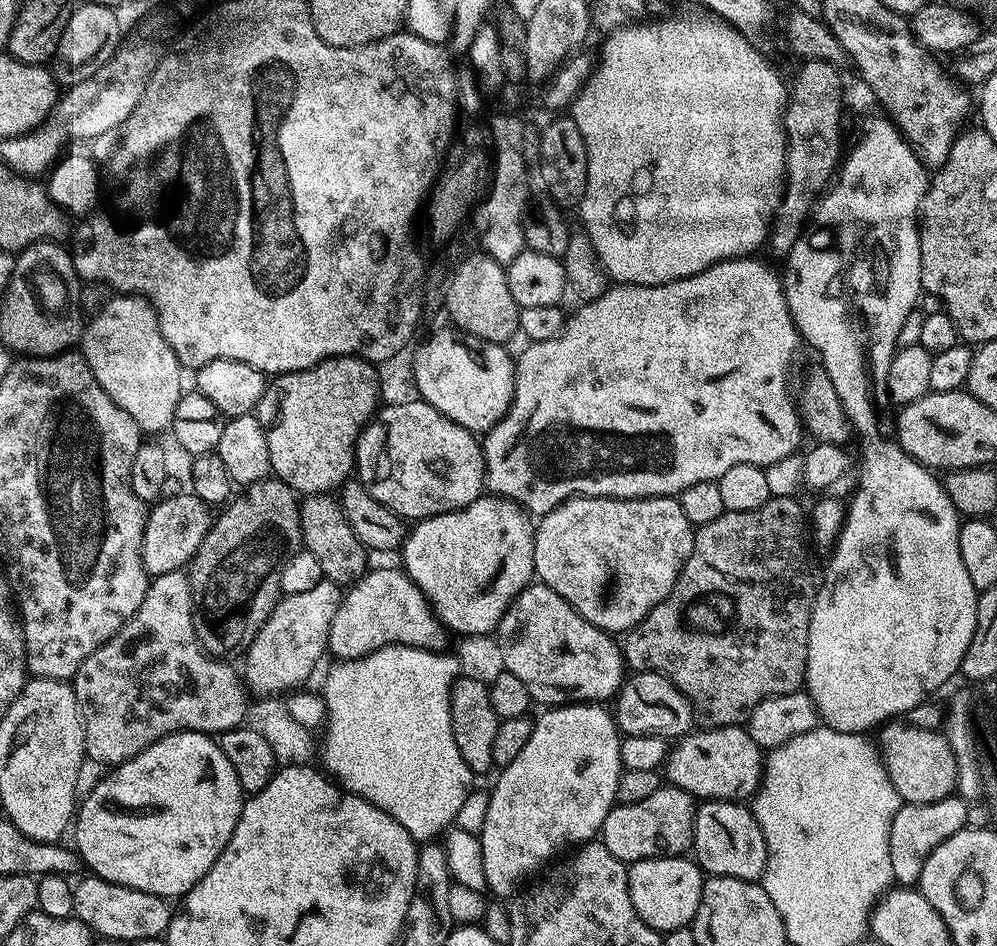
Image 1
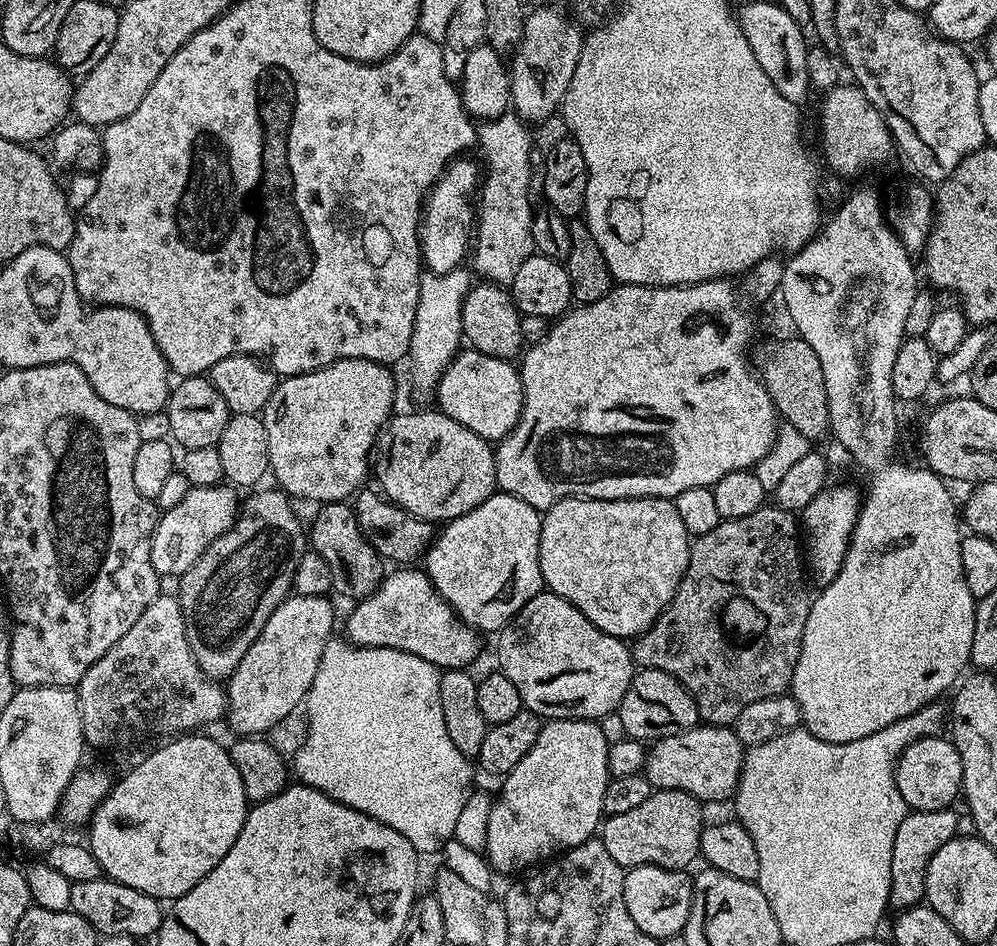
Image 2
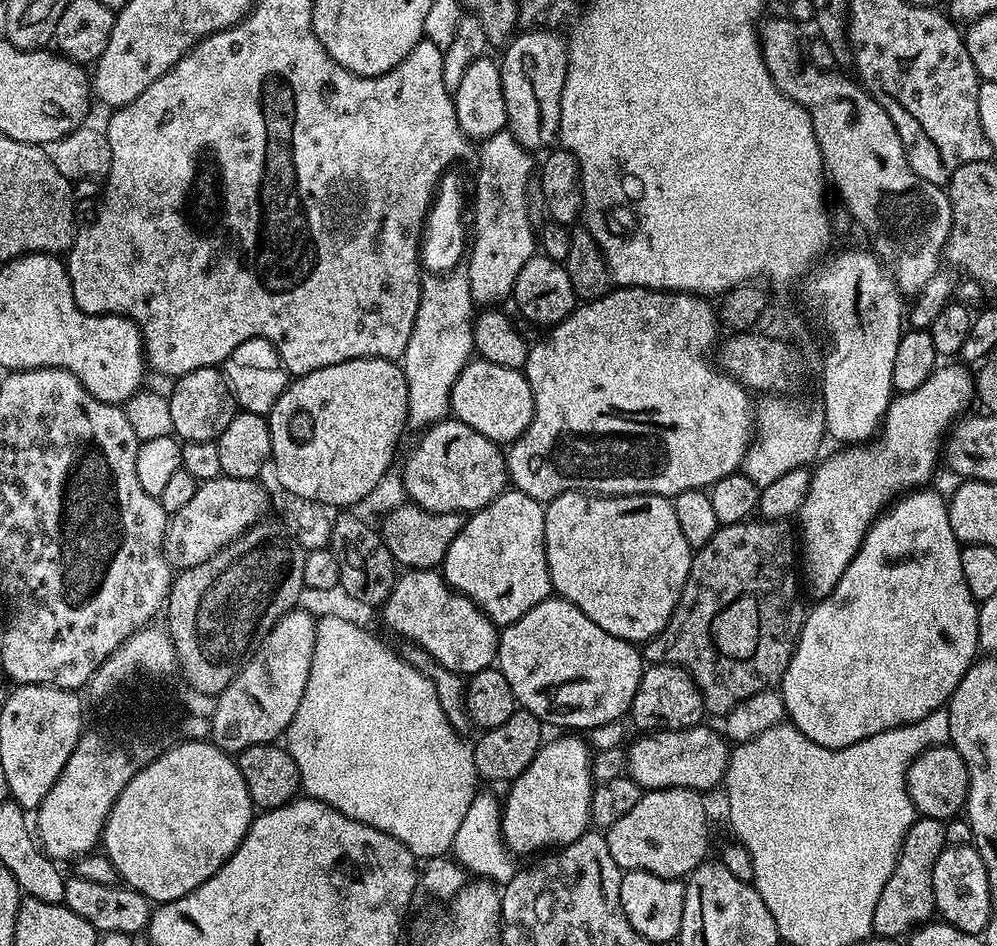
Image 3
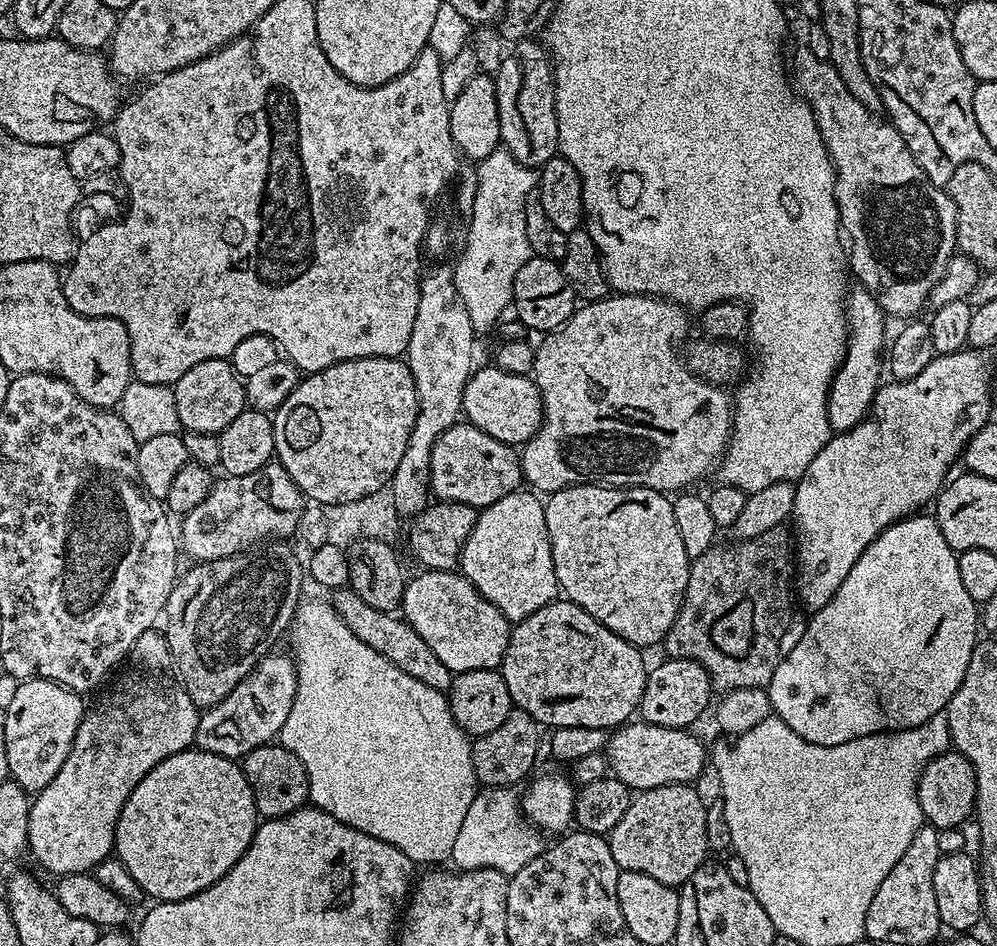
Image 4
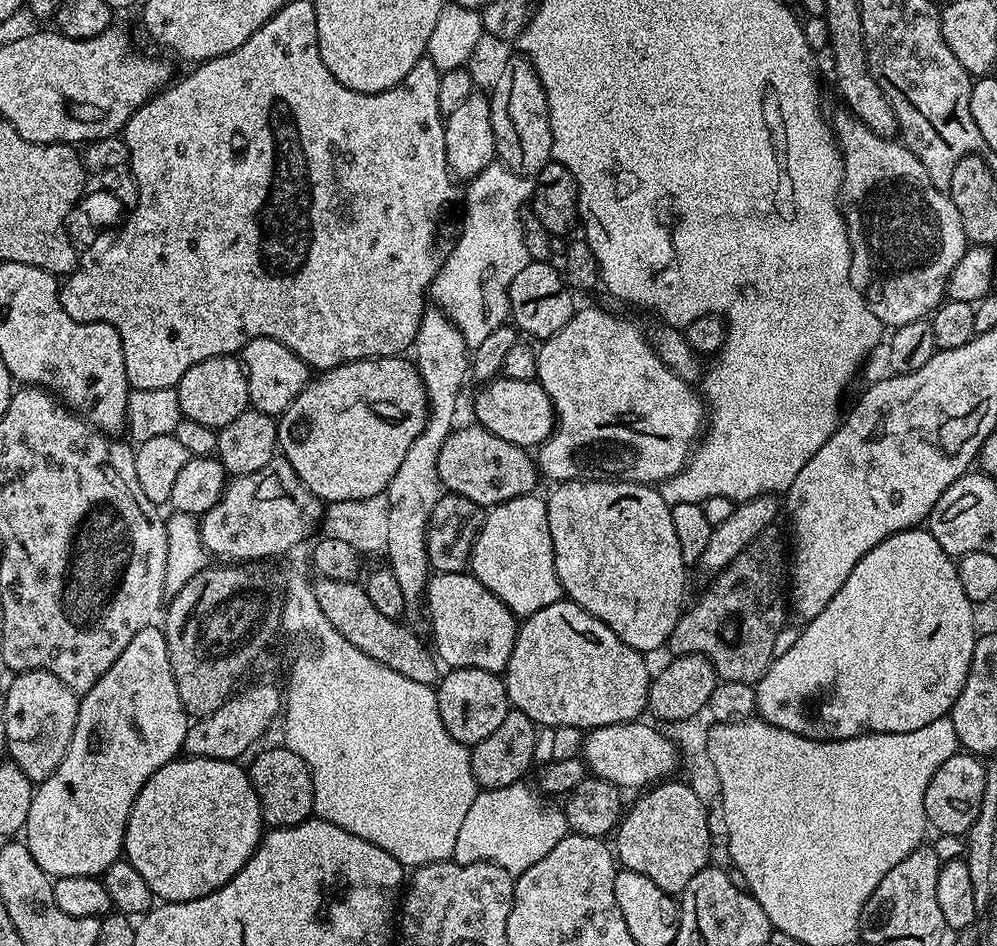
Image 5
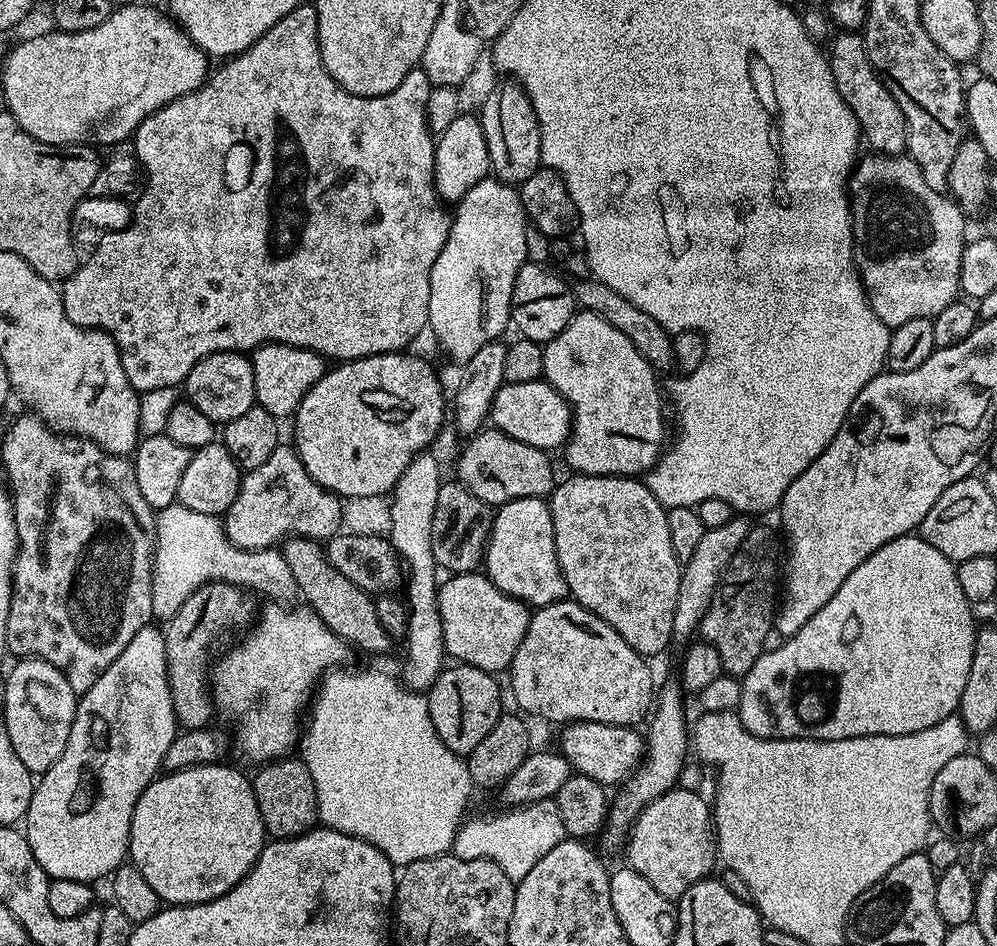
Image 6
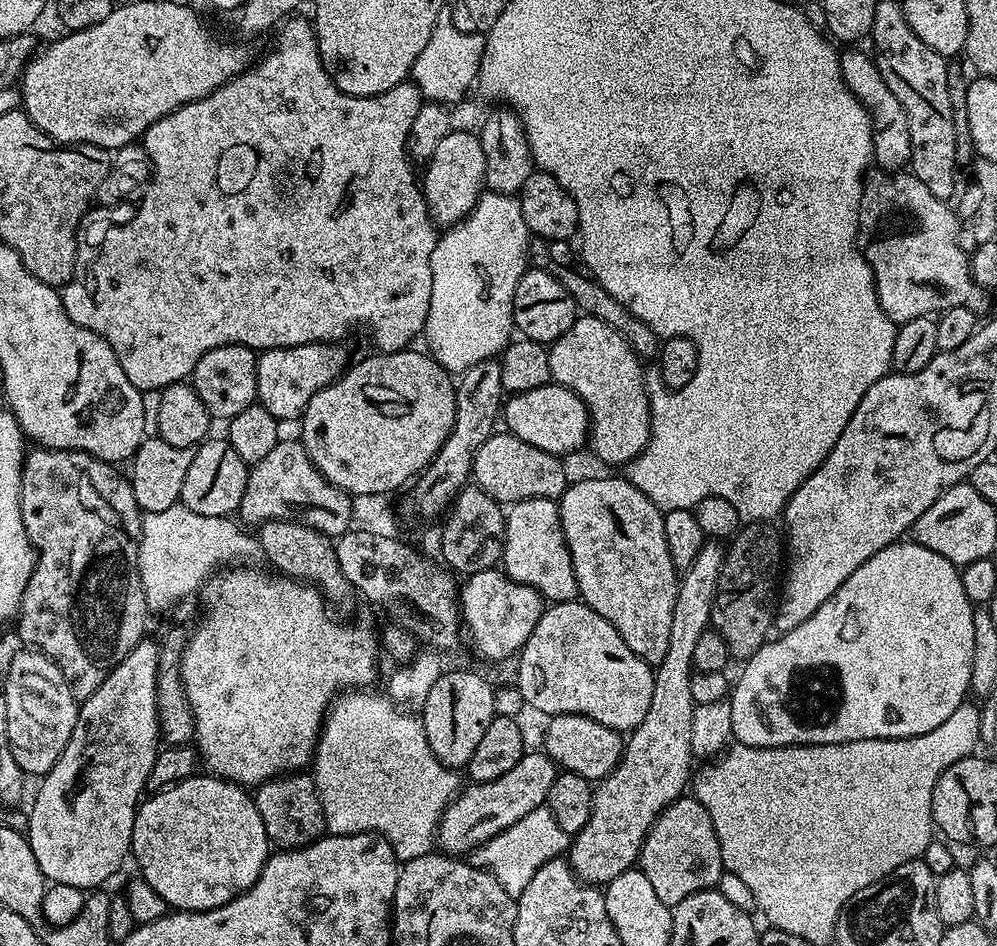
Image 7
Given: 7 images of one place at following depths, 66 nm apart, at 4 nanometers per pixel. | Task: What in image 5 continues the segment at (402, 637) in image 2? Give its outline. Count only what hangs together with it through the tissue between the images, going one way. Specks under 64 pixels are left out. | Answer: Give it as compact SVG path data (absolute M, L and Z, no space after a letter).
M471 571L463 572L441 572L429 579L424 592L423 607L426 609L426 624L432 627L431 647L438 657L441 665L449 669L462 667L476 667L478 670L486 670L495 673L503 673L508 666L510 654L513 652L516 635L519 632L519 623L508 607L478 578L472 575Z

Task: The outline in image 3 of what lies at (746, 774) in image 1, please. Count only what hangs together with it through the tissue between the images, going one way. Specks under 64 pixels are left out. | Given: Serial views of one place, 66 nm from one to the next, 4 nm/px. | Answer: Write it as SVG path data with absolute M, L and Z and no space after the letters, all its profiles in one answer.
M697 726L673 732L649 732L627 745L627 775L642 790L654 788L695 788L705 790L723 785L728 769L730 744L719 731Z

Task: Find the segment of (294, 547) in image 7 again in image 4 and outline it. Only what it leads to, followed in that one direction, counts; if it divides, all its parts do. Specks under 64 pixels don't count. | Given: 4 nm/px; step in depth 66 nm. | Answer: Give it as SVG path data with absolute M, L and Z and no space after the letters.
M351 590L337 591L335 596L334 607L342 618L342 622L346 622L346 626L350 626L350 630L354 630L354 634L358 638L362 638L362 642L366 642L366 646L370 646L370 650L378 650L378 654L382 654L382 658L394 662L394 666L398 666L398 670L406 670L406 674L410 674L410 678L418 678L422 682L426 682L426 686L434 686L434 690L439 692L447 693L449 691L454 674L449 668L442 666L442 661L434 655L434 650L430 650L430 646L426 646L422 634L418 634L418 630L409 626L407 620L391 612L374 610L374 606L366 606L366 602L362 602L362 598L357 592Z

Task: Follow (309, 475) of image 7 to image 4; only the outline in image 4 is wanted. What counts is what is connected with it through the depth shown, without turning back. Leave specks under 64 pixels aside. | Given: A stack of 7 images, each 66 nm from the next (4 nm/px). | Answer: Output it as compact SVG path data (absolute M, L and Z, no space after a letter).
M273 462L262 470L254 470L254 474L217 479L206 499L194 510L183 513L184 525L179 525L178 540L193 561L226 558L273 538L288 538L300 520L304 504L306 497L300 487L280 463Z

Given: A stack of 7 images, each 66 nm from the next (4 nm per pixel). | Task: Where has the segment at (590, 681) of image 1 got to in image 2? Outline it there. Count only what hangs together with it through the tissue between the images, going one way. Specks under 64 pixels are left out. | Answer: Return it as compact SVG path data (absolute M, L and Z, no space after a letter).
M542 590L534 598L530 598L530 602L526 602L526 606L522 606L522 610L518 610L518 614L510 621L505 628L501 628L498 633L500 645L494 648L498 657L499 671L503 672L506 678L510 678L510 682L514 682L514 686L518 686L518 694L520 695L520 703L527 711L534 713L535 716L549 720L594 720L603 721L603 716L608 716L617 711L622 702L622 698L626 694L626 690L630 686L634 675L634 661L632 659L632 649L621 637L611 636L602 631L598 626L594 626L594 622L590 622L590 618L586 618L586 614L582 614L571 604L566 598L562 598L558 594Z

